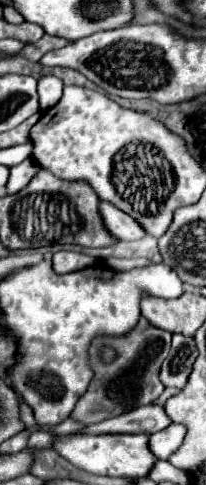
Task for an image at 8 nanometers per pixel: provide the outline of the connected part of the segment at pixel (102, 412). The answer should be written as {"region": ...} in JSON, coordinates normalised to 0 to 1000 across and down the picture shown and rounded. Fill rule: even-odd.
{"region":[[[704,656],[675,660],[675,668],[597,689],[597,693],[471,693],[451,701],[451,709],[519,709],[539,718],[558,718],[578,726],[568,742],[539,751],[500,751],[451,734],[432,734],[442,746],[442,763],[451,763],[451,784],[432,792],[432,804],[383,821],[364,845],[345,849],[345,858],[403,874],[461,874],[510,866],[519,858],[568,858],[597,854],[655,837],[684,833],[733,833],[752,829],[782,808],[791,808],[791,792],[772,784],[772,759],[791,751],[791,742],[820,730],[830,718],[830,689],[772,676],[743,676]]]}

